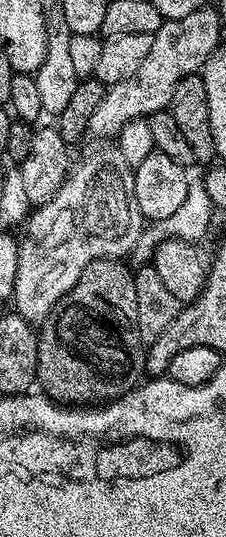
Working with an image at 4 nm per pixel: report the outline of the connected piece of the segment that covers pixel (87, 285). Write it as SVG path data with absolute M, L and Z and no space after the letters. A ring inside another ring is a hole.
M118 258L86 264L78 284L49 312L38 330L39 389L53 402L87 408L113 402L140 385L145 377L145 343L136 331L133 267Z

